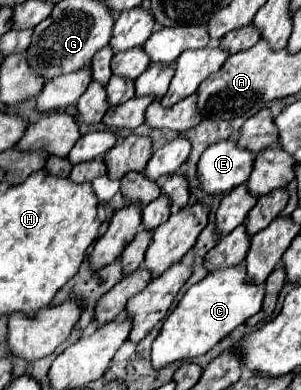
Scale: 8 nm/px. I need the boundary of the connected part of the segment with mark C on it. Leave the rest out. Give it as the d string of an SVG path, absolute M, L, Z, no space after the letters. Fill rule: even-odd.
M240 266L240 270L228 268L210 272L206 278L186 290L178 306L164 320L160 334L152 344L152 368L160 370L168 364L206 354L236 326L244 324L250 316L254 316L262 306L262 298L264 286L246 284L244 266Z

